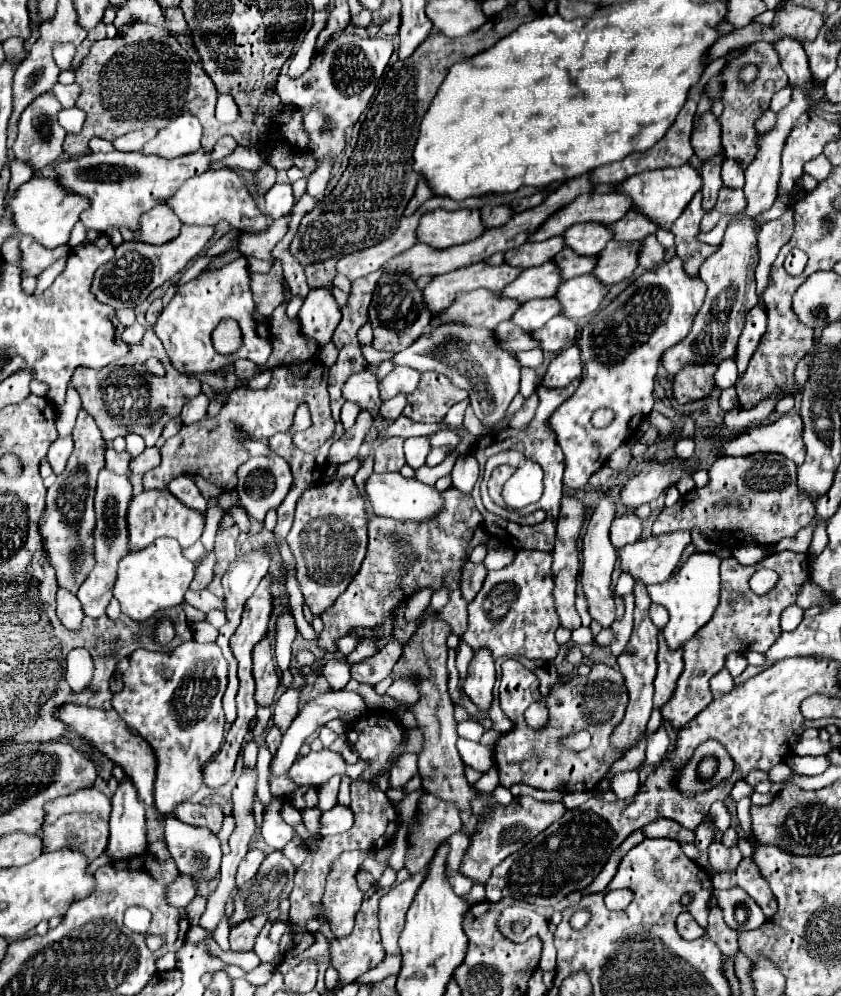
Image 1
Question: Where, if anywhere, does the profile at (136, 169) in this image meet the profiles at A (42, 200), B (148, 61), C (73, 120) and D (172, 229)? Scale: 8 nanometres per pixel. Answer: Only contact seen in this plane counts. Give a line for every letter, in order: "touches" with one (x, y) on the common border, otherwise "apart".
A: touches (75, 193)
B: touches (219, 139)
C: apart
D: touches (144, 213)

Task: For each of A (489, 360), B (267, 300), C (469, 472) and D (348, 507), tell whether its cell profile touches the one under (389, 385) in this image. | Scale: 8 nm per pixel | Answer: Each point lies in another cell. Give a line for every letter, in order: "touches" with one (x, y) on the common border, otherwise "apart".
A: touches (409, 367)
B: apart
C: apart
D: apart

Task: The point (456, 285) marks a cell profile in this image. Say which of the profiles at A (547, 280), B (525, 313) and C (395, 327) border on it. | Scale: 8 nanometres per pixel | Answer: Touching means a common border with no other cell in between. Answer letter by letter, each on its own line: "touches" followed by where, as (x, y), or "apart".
A: touches (512, 281)
B: apart
C: touches (425, 302)

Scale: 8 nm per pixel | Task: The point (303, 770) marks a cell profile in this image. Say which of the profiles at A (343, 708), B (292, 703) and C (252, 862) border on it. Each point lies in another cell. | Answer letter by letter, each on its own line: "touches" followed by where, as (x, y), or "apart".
A: touches (292, 765)
B: apart
C: apart

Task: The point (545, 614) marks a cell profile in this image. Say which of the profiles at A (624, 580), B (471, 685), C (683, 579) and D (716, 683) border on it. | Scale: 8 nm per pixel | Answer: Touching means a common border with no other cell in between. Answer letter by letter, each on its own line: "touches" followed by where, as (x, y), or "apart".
A: apart
B: touches (489, 649)
C: apart
D: apart

